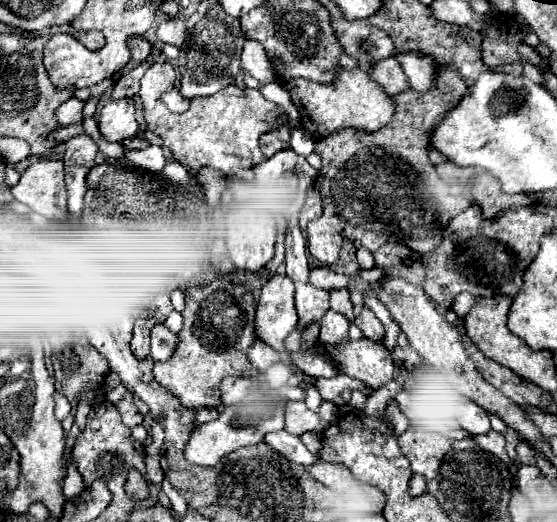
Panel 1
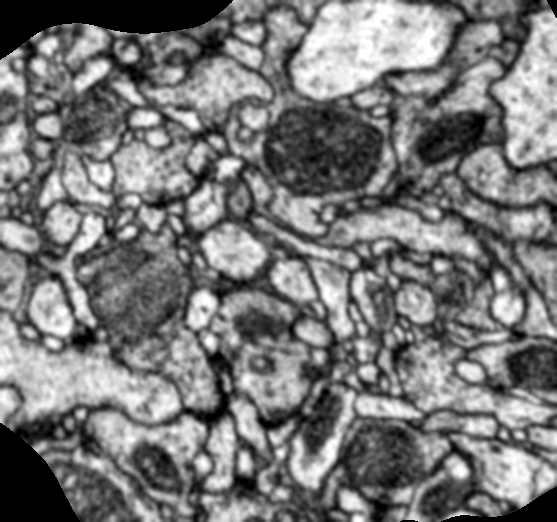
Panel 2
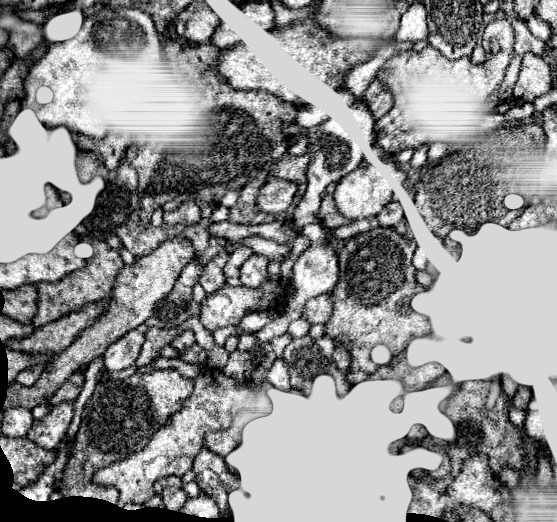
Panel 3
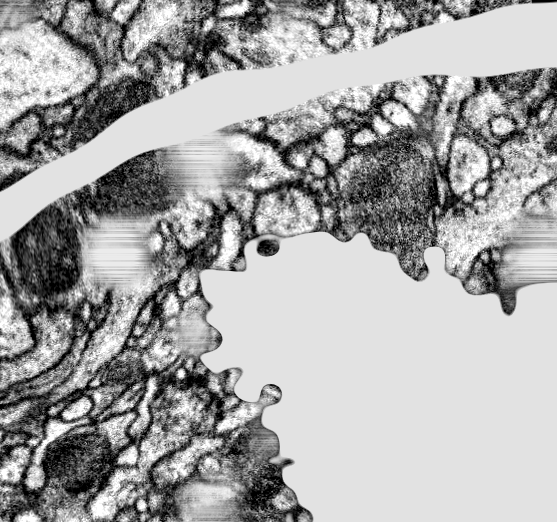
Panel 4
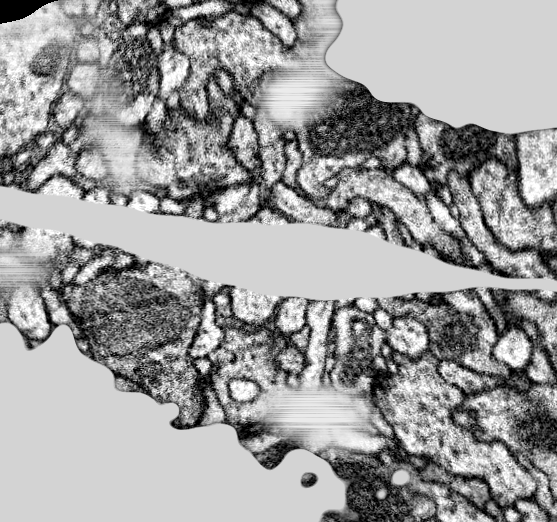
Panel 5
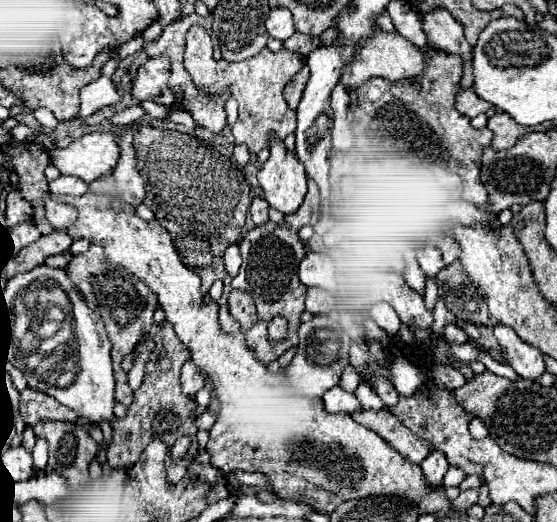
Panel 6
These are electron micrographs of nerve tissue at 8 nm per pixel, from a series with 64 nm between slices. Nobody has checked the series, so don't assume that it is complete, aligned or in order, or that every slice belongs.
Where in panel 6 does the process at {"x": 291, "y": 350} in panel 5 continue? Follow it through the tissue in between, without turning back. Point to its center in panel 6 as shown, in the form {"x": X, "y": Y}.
{"x": 318, "y": 301}

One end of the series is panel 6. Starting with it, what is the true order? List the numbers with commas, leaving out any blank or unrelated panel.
6, 3, 1, 4, 2, 5

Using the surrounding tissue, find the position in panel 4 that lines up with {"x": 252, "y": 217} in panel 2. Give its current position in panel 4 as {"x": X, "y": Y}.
{"x": 235, "y": 208}

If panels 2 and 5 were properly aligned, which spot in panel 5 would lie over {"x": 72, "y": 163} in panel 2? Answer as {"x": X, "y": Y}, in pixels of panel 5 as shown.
{"x": 91, "y": 130}

